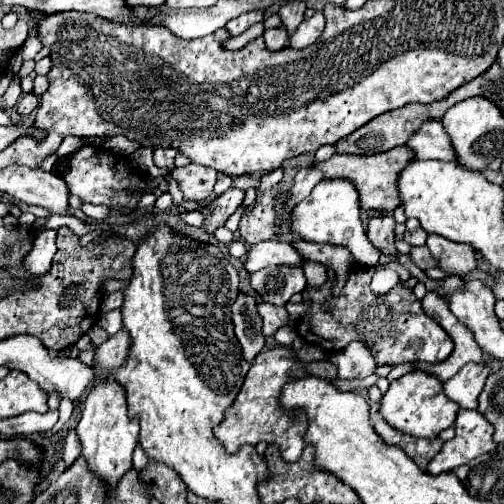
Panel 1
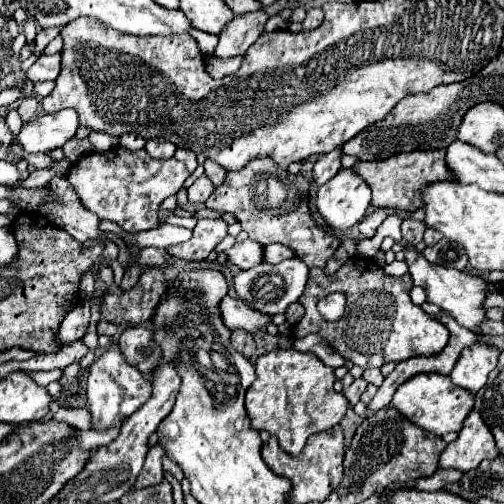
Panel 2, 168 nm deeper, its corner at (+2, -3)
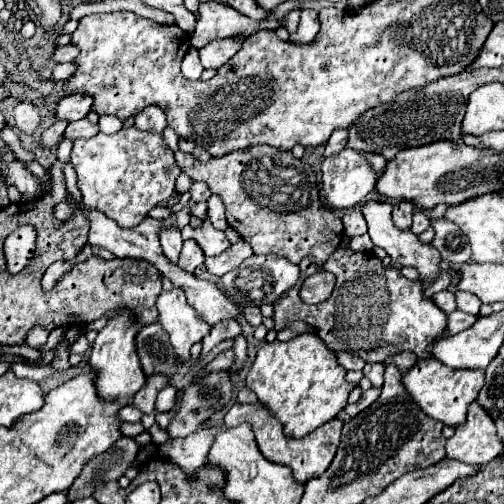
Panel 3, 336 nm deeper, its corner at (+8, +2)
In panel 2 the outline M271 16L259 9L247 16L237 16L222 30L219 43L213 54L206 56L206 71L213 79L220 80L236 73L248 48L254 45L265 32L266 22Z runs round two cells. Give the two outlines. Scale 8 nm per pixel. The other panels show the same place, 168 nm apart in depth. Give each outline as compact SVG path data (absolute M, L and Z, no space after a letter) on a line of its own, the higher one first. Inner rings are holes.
M264 9L248 13L247 16L235 17L235 20L222 30L219 43L213 51L214 57L230 59L245 55L248 48L265 32L266 22L270 17Z
M211 54L205 57L204 64L207 73L209 73L208 75L215 80L220 80L236 73L242 61L244 61L244 55L233 58L230 57L230 59L218 59L218 57L214 57L214 54Z

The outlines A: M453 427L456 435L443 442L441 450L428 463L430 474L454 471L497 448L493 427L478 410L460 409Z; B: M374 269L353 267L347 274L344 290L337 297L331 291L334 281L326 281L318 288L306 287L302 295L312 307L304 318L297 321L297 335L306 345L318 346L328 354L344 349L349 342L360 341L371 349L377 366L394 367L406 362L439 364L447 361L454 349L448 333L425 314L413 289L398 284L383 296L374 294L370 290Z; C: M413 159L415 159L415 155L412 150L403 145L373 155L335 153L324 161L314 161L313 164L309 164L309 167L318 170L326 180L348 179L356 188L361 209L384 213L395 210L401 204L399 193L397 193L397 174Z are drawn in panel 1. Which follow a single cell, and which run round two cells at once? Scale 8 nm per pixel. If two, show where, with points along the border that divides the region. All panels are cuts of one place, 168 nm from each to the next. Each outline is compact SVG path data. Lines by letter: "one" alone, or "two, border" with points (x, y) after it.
A: one
B: one
C: one

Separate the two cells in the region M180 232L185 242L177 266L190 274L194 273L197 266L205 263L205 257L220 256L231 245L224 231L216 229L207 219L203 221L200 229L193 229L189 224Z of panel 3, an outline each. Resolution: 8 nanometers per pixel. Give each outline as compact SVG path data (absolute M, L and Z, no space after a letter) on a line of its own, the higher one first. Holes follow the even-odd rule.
M207 219L203 221L200 229L193 229L189 224L180 232L183 240L196 240L201 251L204 251L205 257L220 256L231 245L224 231L216 229Z
M188 239L182 245L178 267L183 268L185 272L194 273L196 267L205 263L204 251L201 251L196 240Z

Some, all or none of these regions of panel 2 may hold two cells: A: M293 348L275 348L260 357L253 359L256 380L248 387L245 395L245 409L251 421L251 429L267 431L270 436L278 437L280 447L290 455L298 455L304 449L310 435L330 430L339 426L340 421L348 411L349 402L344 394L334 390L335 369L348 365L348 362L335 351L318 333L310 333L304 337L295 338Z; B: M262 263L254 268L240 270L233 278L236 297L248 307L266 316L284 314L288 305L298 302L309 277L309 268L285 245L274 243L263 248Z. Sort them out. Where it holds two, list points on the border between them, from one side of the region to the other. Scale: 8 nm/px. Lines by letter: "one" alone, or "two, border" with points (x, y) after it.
A: two, border (292, 348), (313, 352), (326, 365), (334, 369)
B: two, border (295, 256), (285, 258), (277, 263), (263, 262)

